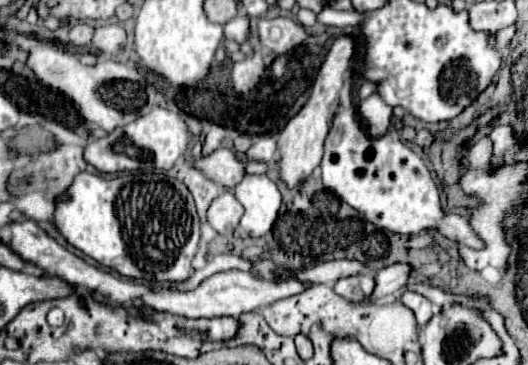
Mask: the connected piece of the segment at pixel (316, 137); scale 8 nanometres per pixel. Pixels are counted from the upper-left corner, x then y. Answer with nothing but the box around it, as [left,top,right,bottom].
[278,36,356,188]

